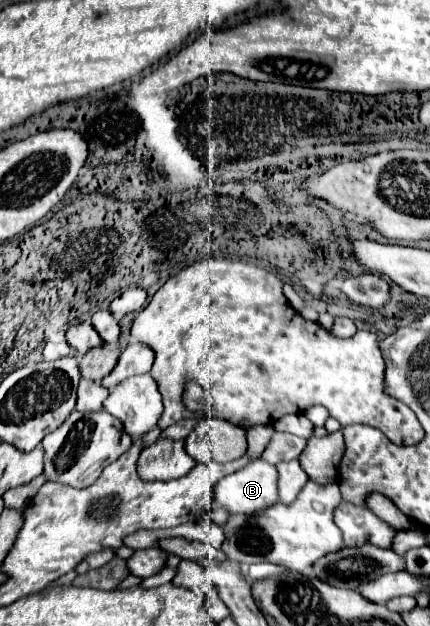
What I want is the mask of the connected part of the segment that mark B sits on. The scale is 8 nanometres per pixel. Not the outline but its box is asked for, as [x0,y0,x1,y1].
[212,461,278,515]

